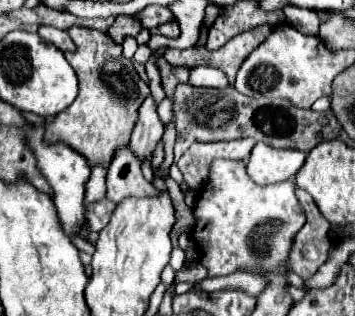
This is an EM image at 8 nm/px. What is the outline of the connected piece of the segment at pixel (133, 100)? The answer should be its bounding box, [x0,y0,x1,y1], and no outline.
[44,26,150,166]

